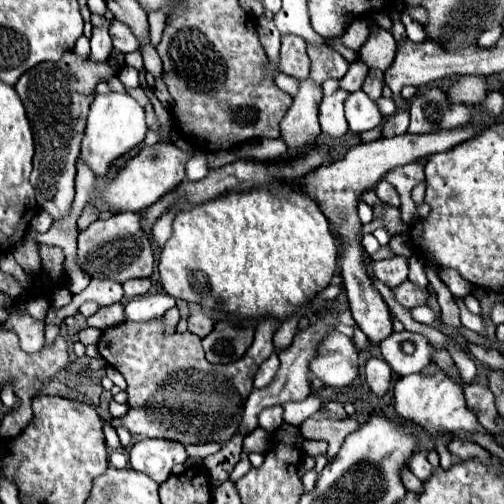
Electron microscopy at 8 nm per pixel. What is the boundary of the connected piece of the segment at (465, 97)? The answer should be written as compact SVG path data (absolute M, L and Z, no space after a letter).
M466 74L448 90L448 94L452 96L454 102L462 102L466 106L480 104L488 96L488 80L486 76Z

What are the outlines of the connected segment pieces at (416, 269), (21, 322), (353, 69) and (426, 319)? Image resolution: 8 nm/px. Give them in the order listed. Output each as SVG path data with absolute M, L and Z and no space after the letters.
M414 254L410 258L410 274L408 274L408 280L412 284L416 284L418 288L428 288L428 280L426 280L426 274L424 274L424 260Z
M10 314L4 326L12 328L18 334L22 350L38 352L44 346L44 322L32 320L26 314Z
M362 61L353 62L344 78L340 80L340 88L346 90L349 93L361 89L368 72L368 66Z
M424 304L424 306L416 306L410 310L412 312L412 318L416 322L422 322L422 324L436 324L436 314Z

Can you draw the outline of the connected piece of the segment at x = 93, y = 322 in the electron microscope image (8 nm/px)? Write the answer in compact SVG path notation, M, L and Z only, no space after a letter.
M120 302L118 304L112 304L112 306L104 306L94 316L88 318L88 326L100 328L100 330L118 326L122 322L124 322L124 306Z

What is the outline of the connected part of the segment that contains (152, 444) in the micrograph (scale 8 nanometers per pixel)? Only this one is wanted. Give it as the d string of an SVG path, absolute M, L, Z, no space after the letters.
M142 438L130 450L130 466L148 474L158 484L170 476L176 464L184 463L187 458L186 446L182 442L166 438Z

